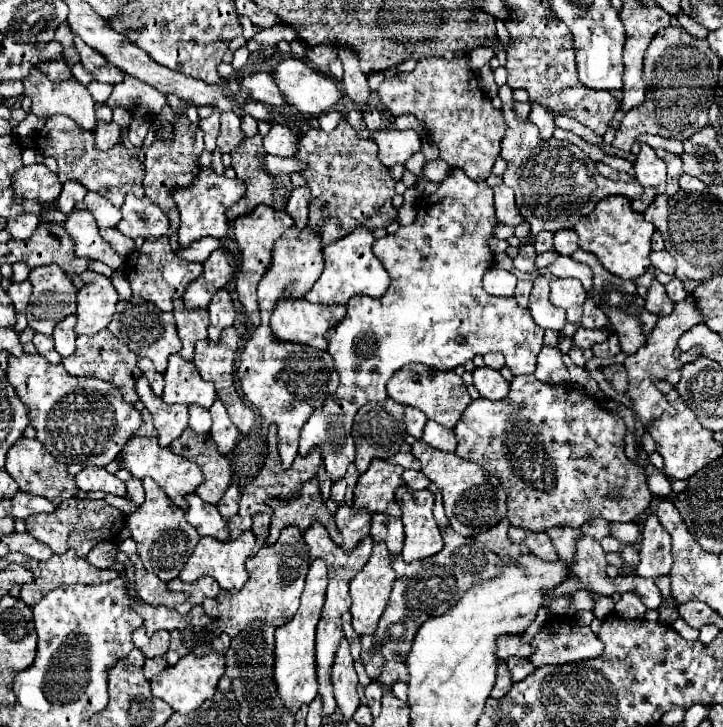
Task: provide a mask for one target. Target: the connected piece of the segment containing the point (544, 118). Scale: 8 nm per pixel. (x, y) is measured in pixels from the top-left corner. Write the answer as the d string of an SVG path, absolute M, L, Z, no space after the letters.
M531 104L529 120L539 128L543 140L549 140L553 136L555 124L553 124L553 112L549 112L549 108L543 108L541 104Z

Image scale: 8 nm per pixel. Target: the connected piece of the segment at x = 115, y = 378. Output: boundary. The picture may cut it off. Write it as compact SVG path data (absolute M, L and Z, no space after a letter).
M105 328L97 336L79 336L77 338L77 350L75 350L75 354L71 354L69 358L65 358L63 366L73 376L85 376L85 378L93 376L93 378L101 378L101 380L107 380L107 382L115 384L121 390L125 402L135 404L139 400L139 396L135 392L135 382L141 376L141 370L137 368L137 360L139 360L139 356L135 352L131 352L121 340L117 340Z

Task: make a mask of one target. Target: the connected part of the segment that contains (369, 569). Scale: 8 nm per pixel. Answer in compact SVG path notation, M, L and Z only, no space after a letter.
M377 542L373 546L373 554L371 554L369 562L365 564L365 568L351 580L351 598L353 598L351 614L353 614L353 628L357 634L373 634L375 632L377 622L379 622L379 618L389 602L389 592L393 590L395 578L397 576L391 568L391 560L389 560L385 542Z

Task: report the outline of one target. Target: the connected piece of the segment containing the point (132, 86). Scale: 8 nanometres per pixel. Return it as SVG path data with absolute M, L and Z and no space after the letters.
M127 76L121 84L115 84L113 94L107 100L107 106L123 106L131 114L141 114L147 118L153 118L161 112L161 108L167 104L165 94L157 92L153 86L141 82L139 78Z

